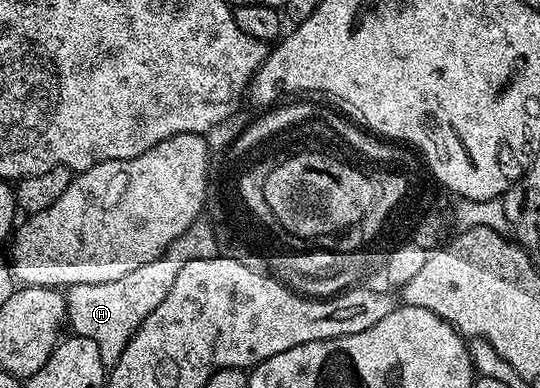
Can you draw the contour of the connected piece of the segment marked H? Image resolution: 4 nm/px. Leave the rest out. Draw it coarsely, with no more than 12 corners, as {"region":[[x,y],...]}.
{"region":[[197,219],[157,259],[64,296],[67,326],[114,364],[186,261],[217,258]]}

